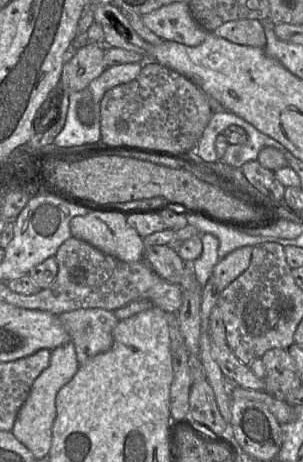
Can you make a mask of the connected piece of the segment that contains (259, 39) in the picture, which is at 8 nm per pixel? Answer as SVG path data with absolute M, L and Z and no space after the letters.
M256 19L229 21L214 29L213 34L232 43L263 48L266 45L265 28Z

